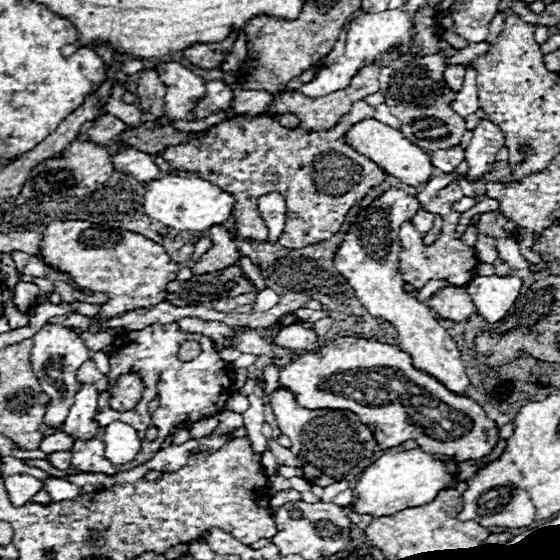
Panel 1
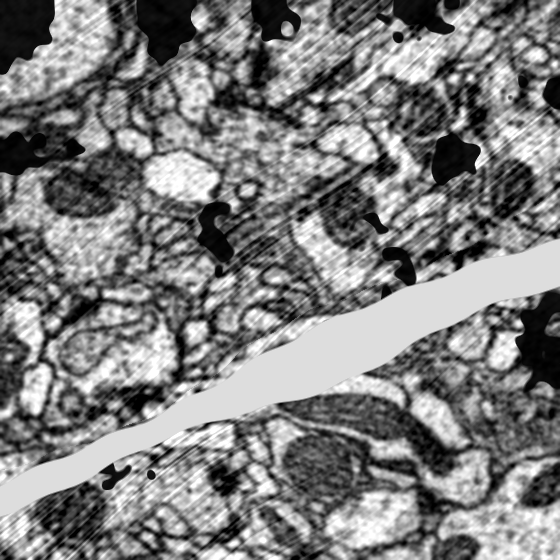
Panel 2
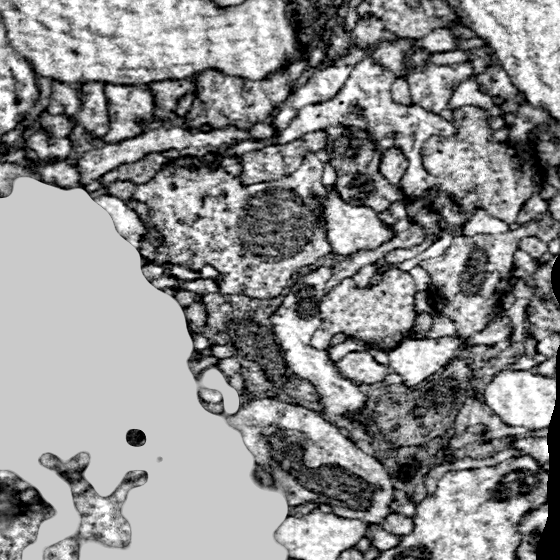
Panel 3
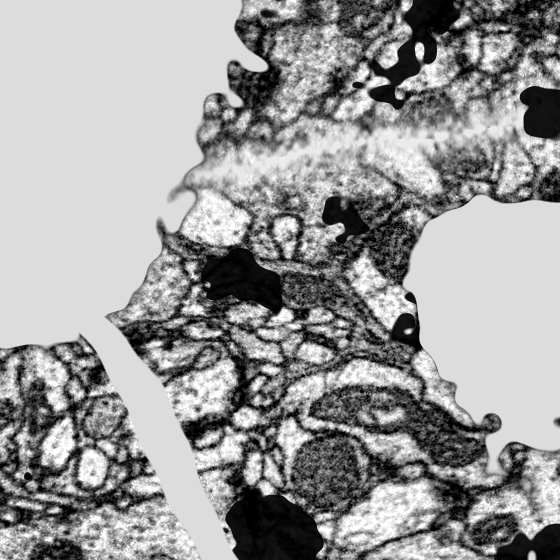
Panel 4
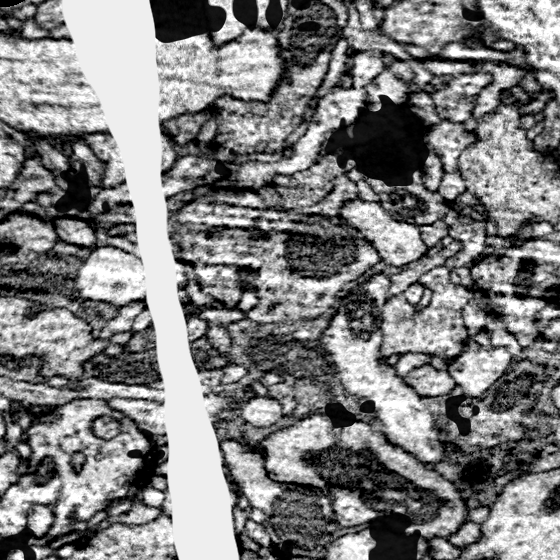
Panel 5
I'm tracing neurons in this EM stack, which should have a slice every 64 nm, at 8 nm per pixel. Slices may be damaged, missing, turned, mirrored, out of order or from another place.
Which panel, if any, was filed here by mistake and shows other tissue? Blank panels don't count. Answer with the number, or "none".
none

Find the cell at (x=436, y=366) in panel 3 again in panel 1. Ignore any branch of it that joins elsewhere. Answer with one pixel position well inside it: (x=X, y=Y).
(x=493, y=296)

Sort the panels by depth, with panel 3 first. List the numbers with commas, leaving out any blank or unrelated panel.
3, 5, 1, 4, 2

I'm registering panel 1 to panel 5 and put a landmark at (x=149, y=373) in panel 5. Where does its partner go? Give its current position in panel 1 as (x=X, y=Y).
(x=219, y=295)

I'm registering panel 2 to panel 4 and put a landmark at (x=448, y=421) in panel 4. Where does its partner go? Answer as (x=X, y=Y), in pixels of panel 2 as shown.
(x=433, y=434)

